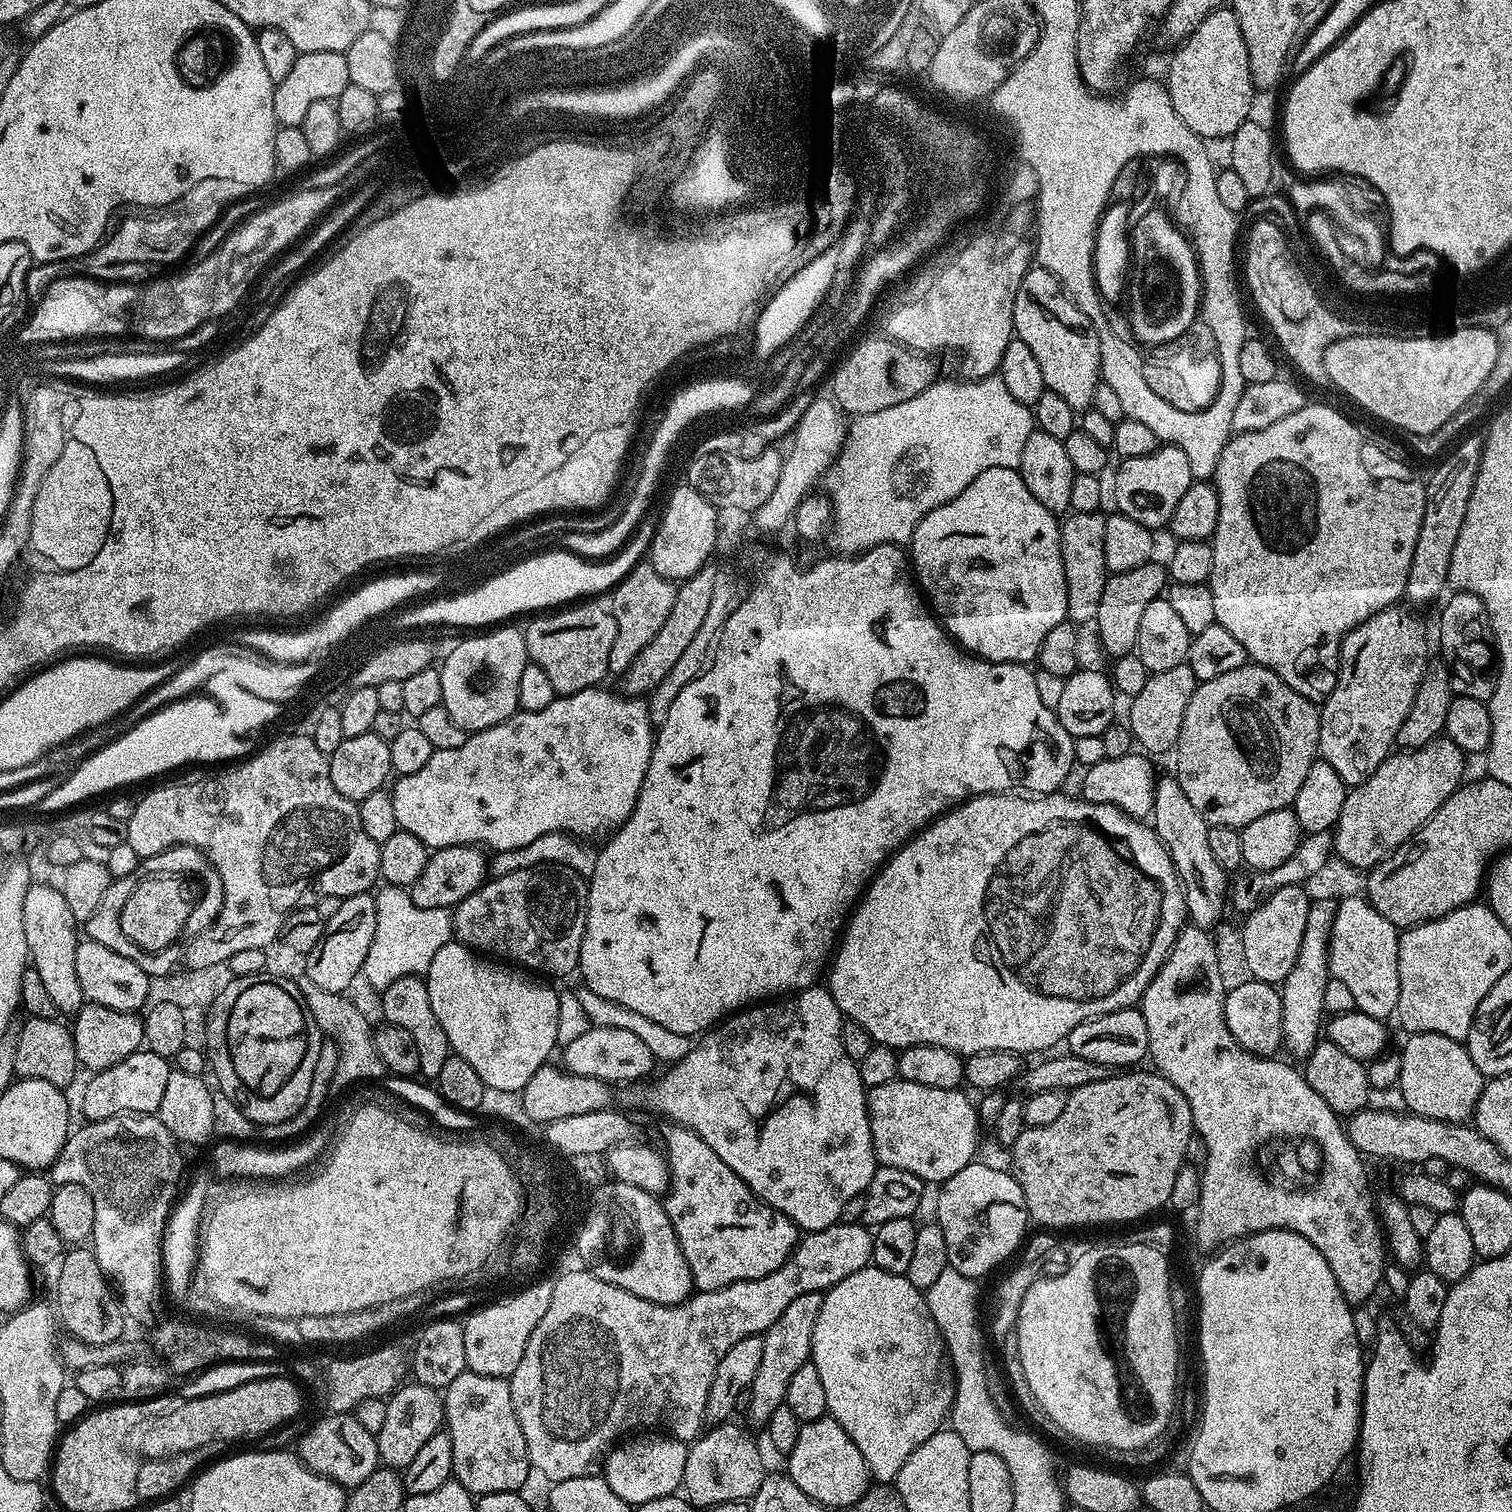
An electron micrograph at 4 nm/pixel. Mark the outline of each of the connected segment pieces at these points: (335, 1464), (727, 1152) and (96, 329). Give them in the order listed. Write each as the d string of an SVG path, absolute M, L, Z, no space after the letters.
M327 1414L317 1424L312 1424L300 1436L294 1445L294 1451L300 1461L319 1476L330 1478L341 1488L357 1488L370 1474L381 1467L375 1435L358 1422L352 1414Z
M824 986L805 988L803 992L777 999L775 1002L760 1002L749 1006L729 1015L723 1022L703 1033L693 1043L690 1054L671 1065L661 1080L640 1086L645 1088L637 1090L636 1100L652 1112L661 1112L666 1118L665 1121L692 1128L694 1134L698 1134L698 1138L702 1138L702 1142L706 1142L706 1146L710 1146L710 1150L714 1150L714 1154L718 1154L718 1158L722 1158L722 1162L726 1162L726 1166L730 1166L730 1170L734 1170L734 1174L738 1174L738 1178L746 1182L746 1186L758 1199L766 1201L774 1210L786 1214L786 1218L793 1220L797 1228L805 1233L826 1230L826 1226L841 1223L840 1215L850 1198L867 1192L870 1178L874 1178L878 1167L868 1117L868 1094L860 1077L857 1061L852 1060L850 1054L846 1054L846 1046L842 1046L844 1021L845 1017L841 1016L834 998Z
M83 274L58 278L35 301L33 308L36 309L28 325L18 333L19 339L43 346L53 342L123 337L124 311L130 308L130 302L119 297L117 285L113 284Z

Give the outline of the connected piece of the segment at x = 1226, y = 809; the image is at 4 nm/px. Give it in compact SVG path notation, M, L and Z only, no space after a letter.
M1246 663L1238 670L1229 670L1218 678L1197 683L1182 718L1182 730L1174 749L1174 775L1182 786L1182 794L1190 798L1194 810L1210 826L1244 828L1254 818L1274 810L1291 808L1310 766L1315 764L1320 750L1320 708L1298 694L1278 674L1261 664Z

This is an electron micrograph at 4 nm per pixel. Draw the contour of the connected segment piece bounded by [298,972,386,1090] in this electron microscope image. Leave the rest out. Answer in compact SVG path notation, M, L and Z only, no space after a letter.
M304 973L298 975L300 983L298 990L306 993L308 1001L315 1009L316 1016L320 1016L320 1024L324 1024L323 1028L327 1028L328 1032L332 1032L332 1036L336 1036L336 1040L340 1040L340 1048L343 1049L343 1060L340 1060L340 1072L336 1071L333 1076L333 1089L344 1088L347 1084L356 1084L359 1080L370 1080L366 1082L376 1082L380 1075L385 1075L386 1069L382 1058L378 1058L378 1050L374 1046L374 1038L372 1037L373 1025L368 1025L366 1017L360 1013L360 1008L356 1004L351 1004L347 999L347 995L331 992L330 990L322 990L322 986L316 983L308 983L308 976Z

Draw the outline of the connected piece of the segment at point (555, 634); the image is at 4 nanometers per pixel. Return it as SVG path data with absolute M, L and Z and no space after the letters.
M580 602L575 606L564 606L559 610L549 611L547 614L533 615L529 619L533 620L528 625L523 625L522 631L529 661L542 666L542 670L546 670L557 696L578 694L587 688L597 687L603 681L600 679L609 675L610 646L614 646L616 623L607 607L599 608L596 604L588 603L592 602Z

